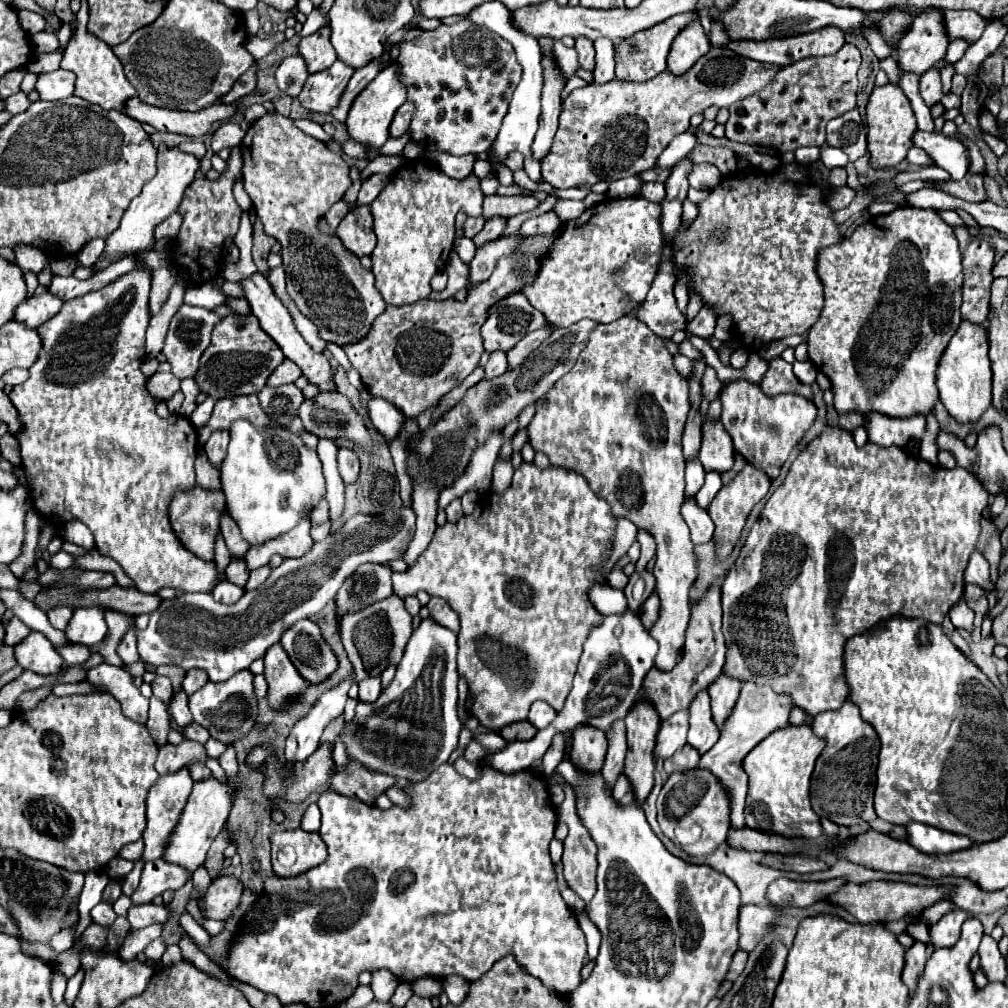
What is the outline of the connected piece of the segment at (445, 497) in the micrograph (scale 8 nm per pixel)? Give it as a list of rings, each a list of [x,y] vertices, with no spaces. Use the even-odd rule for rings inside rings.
[[[492,432],[484,444],[480,444],[474,454],[472,460],[468,464],[468,470],[464,472],[462,478],[458,478],[452,486],[446,486],[440,492],[440,508],[446,508],[454,498],[462,498],[462,494],[476,490],[476,492],[486,492],[490,490],[490,482],[492,482],[492,466],[498,458],[498,452],[502,448],[502,438],[500,432]]]

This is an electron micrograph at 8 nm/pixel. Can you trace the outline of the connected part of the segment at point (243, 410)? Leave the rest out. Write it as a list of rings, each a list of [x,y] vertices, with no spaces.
[[[232,396],[216,402],[210,420],[198,430],[198,442],[206,442],[213,429],[229,429],[236,420],[250,420],[256,428],[266,428],[270,418],[256,396]]]

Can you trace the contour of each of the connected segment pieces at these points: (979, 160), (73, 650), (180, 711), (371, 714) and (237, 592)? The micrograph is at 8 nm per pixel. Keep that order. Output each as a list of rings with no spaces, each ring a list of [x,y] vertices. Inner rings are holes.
[[[958,134],[956,138],[960,138],[962,142],[966,142],[966,146],[970,146],[970,154],[972,154],[972,166],[970,166],[970,172],[976,172],[976,174],[984,174],[984,158],[982,158],[982,154],[980,154],[978,146],[976,146],[972,140],[968,140],[968,138],[960,136],[960,134]]]
[[[60,646],[56,648],[58,654],[64,658],[66,666],[74,664],[84,664],[84,660],[90,656],[90,650],[86,646]]]
[[[184,690],[178,692],[178,694],[172,698],[170,710],[172,710],[172,716],[174,716],[174,720],[178,722],[180,728],[186,728],[188,724],[194,722],[194,720],[192,720],[192,714],[190,714],[190,710],[188,710],[188,704],[186,704],[186,692],[184,692]]]
[[[430,616],[424,618],[406,646],[392,684],[376,702],[358,702],[356,718],[350,724],[344,724],[340,738],[346,744],[348,756],[356,758],[370,770],[408,778],[412,782],[428,778],[436,766],[448,762],[448,756],[458,746],[458,734],[462,728],[456,712],[456,650],[456,634],[434,622]],[[396,716],[414,716],[418,724]]]
[[[222,580],[214,590],[212,590],[212,596],[216,602],[224,602],[224,604],[232,604],[236,600],[240,600],[244,594],[244,590],[228,580]]]

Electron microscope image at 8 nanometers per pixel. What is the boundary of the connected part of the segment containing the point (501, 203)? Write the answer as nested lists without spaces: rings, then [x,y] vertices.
[[[488,196],[484,200],[484,218],[492,216],[514,216],[520,212],[530,212],[540,206],[540,200],[534,196]]]

